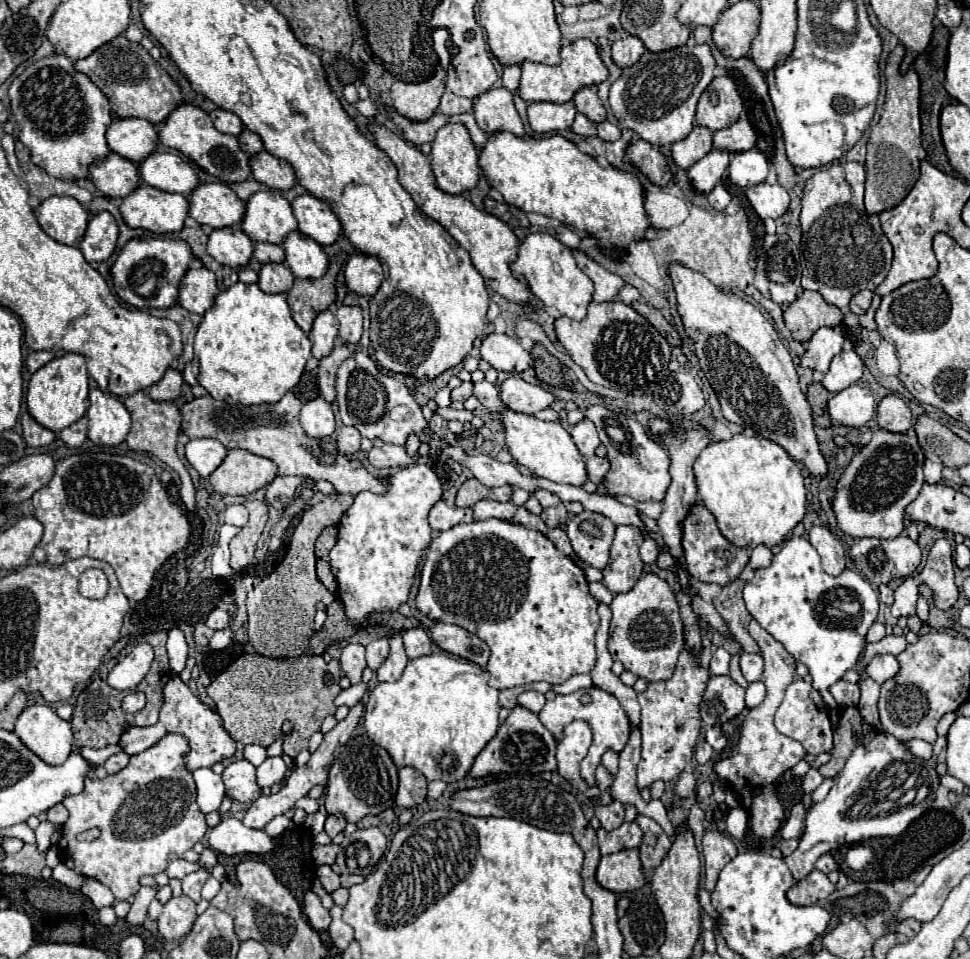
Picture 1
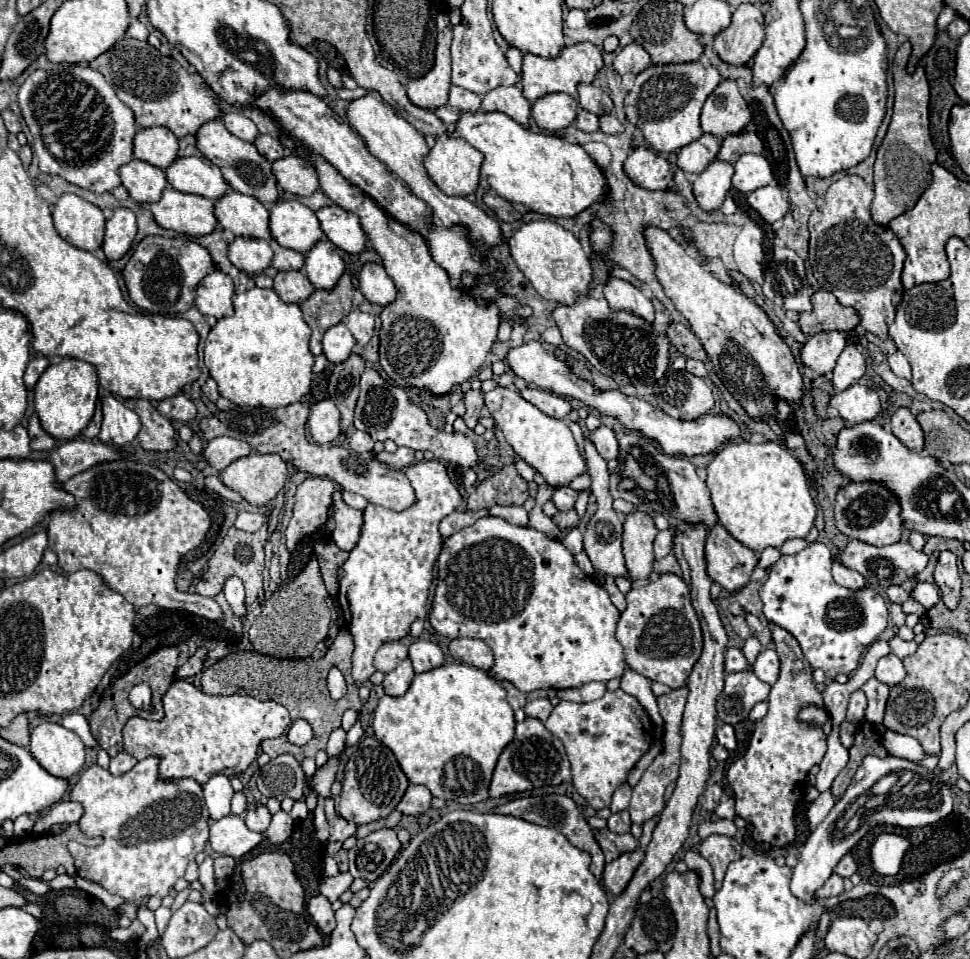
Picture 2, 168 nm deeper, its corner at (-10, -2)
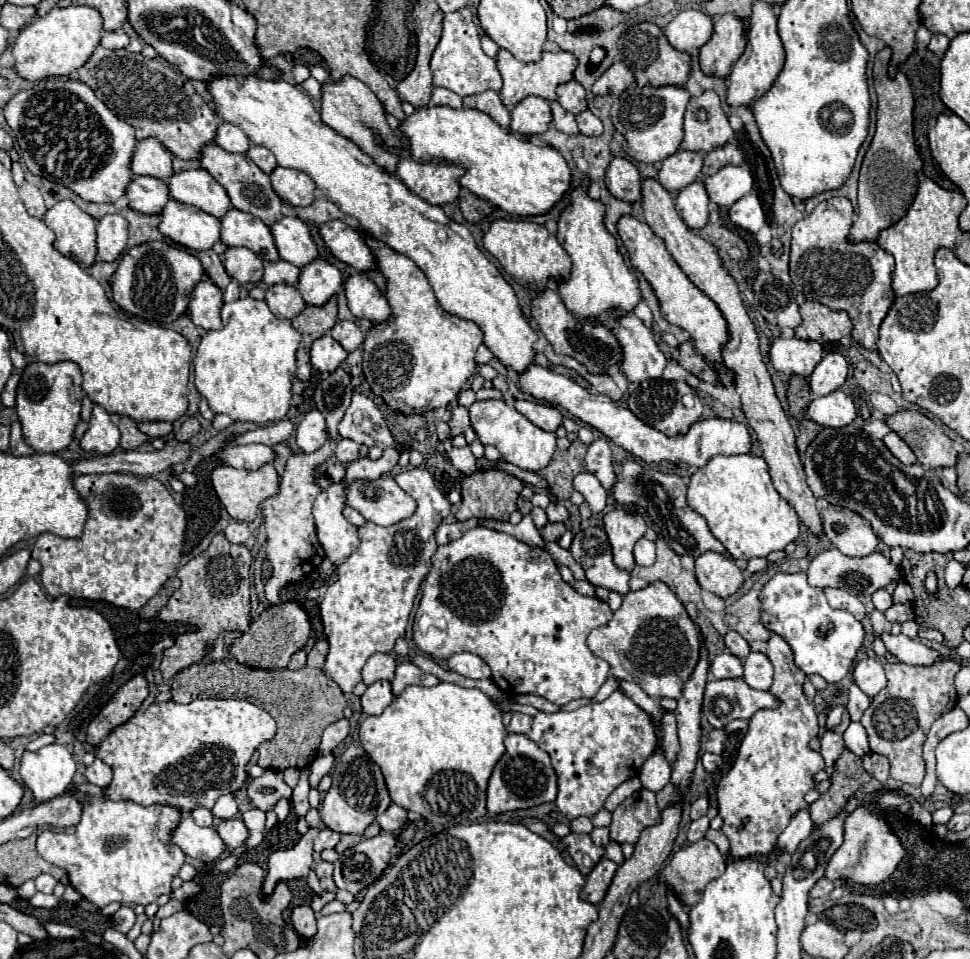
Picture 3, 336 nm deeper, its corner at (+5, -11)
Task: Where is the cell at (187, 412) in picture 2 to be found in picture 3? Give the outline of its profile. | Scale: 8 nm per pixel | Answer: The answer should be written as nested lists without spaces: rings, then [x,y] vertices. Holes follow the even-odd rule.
[[[153,421],[153,423],[139,423],[137,425],[141,433],[145,433],[147,437],[167,437],[173,431],[171,423],[165,421]]]

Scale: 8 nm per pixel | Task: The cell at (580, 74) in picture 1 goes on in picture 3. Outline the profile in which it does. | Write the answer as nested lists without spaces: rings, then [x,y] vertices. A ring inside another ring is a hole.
[[[499,49],[495,61],[497,61],[497,69],[499,69],[501,77],[503,77],[503,87],[501,87],[499,95],[501,95],[501,101],[505,103],[507,109],[513,109],[521,99],[525,99],[529,95],[543,97],[547,101],[555,101],[557,99],[557,93],[555,93],[557,85],[571,81],[573,73],[575,73],[575,67],[577,67],[577,59],[567,51],[557,51],[557,53],[545,51],[539,61],[523,63],[523,61],[515,59],[509,51]]]

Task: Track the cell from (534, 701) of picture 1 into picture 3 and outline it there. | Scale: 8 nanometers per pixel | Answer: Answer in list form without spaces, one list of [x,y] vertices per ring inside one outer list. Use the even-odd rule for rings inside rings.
[[[513,713],[513,719],[511,719],[507,731],[509,733],[529,733],[531,731],[531,723],[533,723],[533,717],[523,715],[523,713]]]

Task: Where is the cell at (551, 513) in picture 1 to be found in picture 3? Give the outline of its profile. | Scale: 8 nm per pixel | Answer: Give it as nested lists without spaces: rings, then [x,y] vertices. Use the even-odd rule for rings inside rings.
[[[547,523],[547,525],[541,529],[541,535],[543,535],[545,541],[559,541],[565,531],[567,531],[565,523]]]

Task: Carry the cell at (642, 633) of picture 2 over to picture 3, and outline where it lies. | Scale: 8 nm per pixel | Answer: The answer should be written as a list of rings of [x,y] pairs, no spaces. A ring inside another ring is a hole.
[[[655,581],[655,583],[647,585],[645,589],[629,591],[627,595],[623,595],[623,605],[613,613],[613,619],[605,627],[593,629],[589,633],[587,647],[593,651],[593,655],[605,659],[611,665],[613,677],[637,683],[649,697],[679,699],[683,693],[685,681],[691,677],[691,673],[699,661],[701,637],[699,637],[697,625],[687,615],[683,603],[675,597],[675,593],[663,581]]]

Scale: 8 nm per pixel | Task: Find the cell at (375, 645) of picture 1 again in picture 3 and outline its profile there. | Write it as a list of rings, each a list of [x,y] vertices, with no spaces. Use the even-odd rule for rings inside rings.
[[[375,653],[367,659],[363,667],[363,683],[371,685],[375,681],[393,681],[395,677],[395,667],[397,667],[397,657],[389,653]]]

